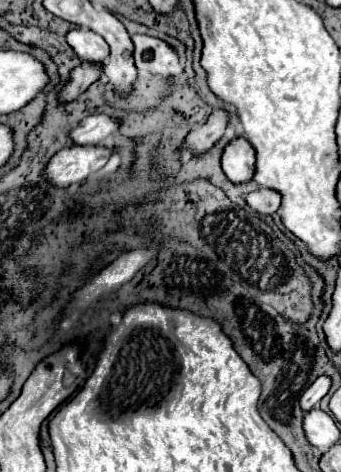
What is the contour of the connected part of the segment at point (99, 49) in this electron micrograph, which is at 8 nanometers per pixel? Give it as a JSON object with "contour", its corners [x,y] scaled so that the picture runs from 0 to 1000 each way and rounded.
{"contour":[[[229,59],[229,64],[199,68],[194,89],[211,97],[211,106],[240,131],[305,140],[317,127],[323,106],[317,106],[311,85],[258,59]]]}

